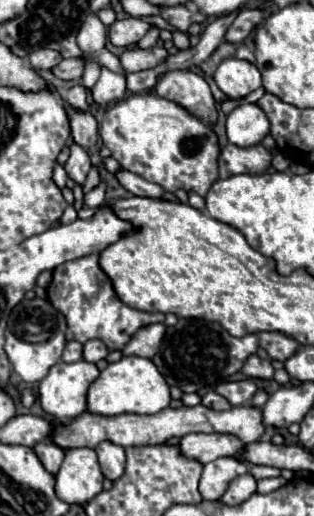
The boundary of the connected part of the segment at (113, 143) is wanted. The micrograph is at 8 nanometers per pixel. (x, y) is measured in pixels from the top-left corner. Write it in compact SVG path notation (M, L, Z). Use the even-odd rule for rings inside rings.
M154 93L128 95L108 107L100 123L100 139L124 169L160 185L168 193L184 189L204 197L218 179L220 145L214 129L178 107L178 103Z

